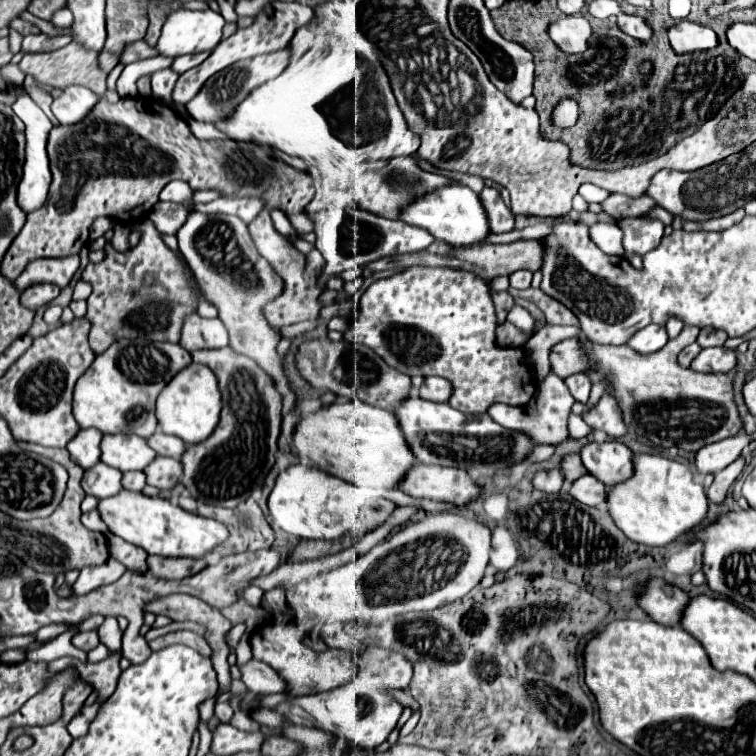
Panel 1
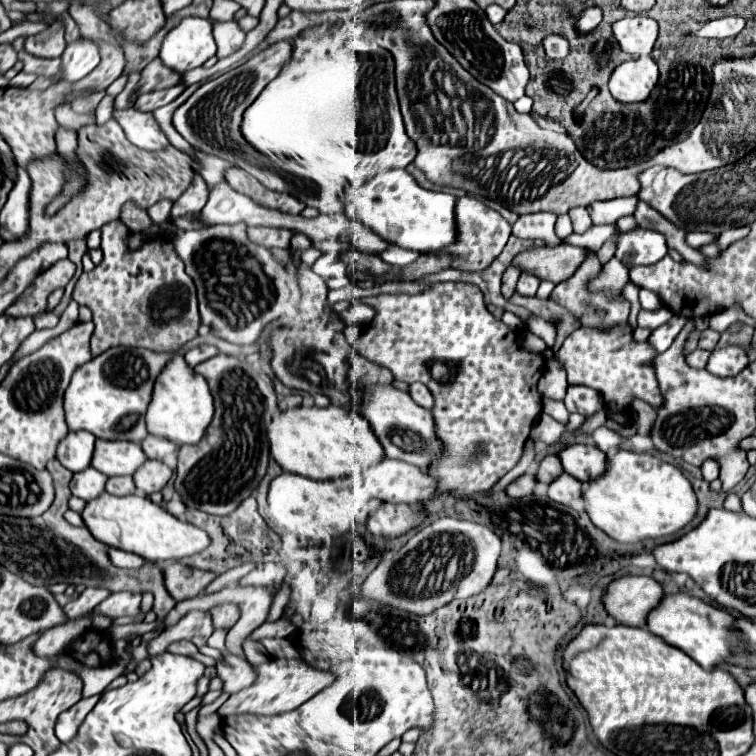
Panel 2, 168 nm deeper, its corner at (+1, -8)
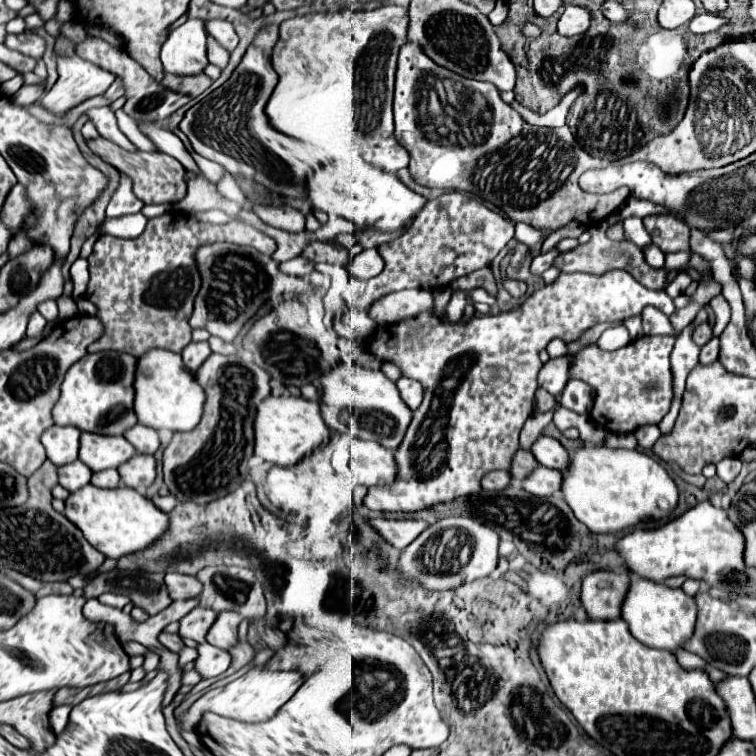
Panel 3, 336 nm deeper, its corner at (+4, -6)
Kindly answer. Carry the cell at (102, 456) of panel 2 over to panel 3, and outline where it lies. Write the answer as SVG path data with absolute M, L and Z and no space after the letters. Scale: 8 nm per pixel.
M81 432L79 440L79 460L99 472L105 468L117 468L129 456L135 454L135 448L123 436L97 436Z

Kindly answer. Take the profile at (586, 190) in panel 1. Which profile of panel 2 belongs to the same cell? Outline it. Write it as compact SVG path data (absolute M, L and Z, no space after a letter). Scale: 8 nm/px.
M614 198L614 200L602 200L588 204L588 212L594 224L614 224L620 216L632 214L638 198Z

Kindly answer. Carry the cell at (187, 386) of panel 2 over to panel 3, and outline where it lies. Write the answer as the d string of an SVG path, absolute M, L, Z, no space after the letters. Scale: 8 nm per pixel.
M151 348L143 356L137 358L137 376L135 376L135 400L133 408L139 424L161 430L167 428L171 432L177 430L193 430L199 424L205 392L197 384L195 376L181 362L181 354Z

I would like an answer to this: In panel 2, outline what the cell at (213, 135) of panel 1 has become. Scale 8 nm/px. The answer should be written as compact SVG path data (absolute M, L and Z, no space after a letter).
M192 148L192 150L196 154L196 158L200 160L200 170L198 170L200 176L202 178L210 178L208 186L220 184L224 180L224 170L230 168L230 162L228 160L222 160L220 156L216 158L216 156L212 156L212 154L204 152L204 150L196 150L196 148Z

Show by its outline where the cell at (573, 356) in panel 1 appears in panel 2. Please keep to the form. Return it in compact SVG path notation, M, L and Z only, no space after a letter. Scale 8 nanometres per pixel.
M584 326L574 330L564 340L562 348L556 352L556 360L564 366L568 374L568 382L596 388L604 396L606 406L616 412L626 410L632 396L642 398L654 408L660 406L662 398L658 392L658 382L650 366L654 356L656 352L648 346L648 342L642 342L642 344L632 342L630 328L600 332L596 328L584 328Z

